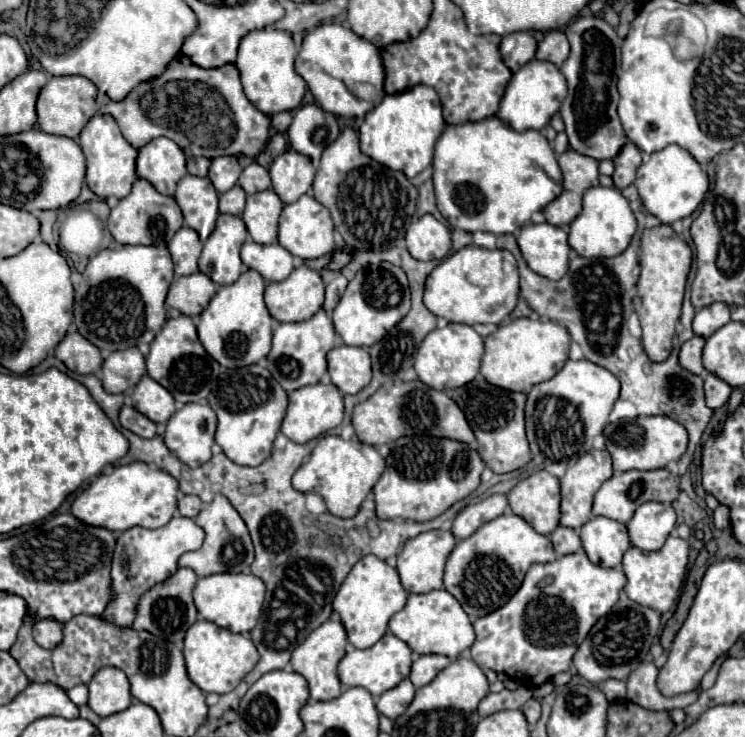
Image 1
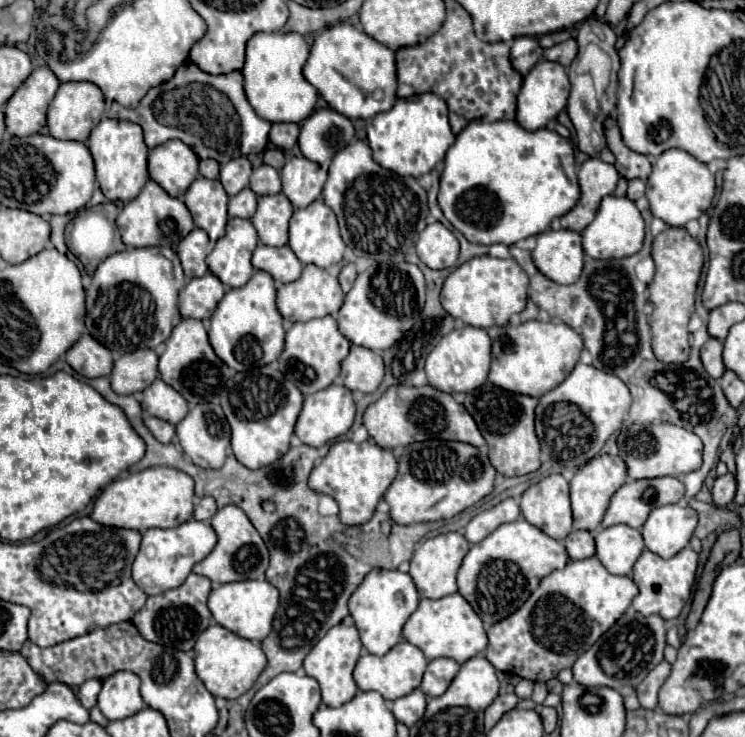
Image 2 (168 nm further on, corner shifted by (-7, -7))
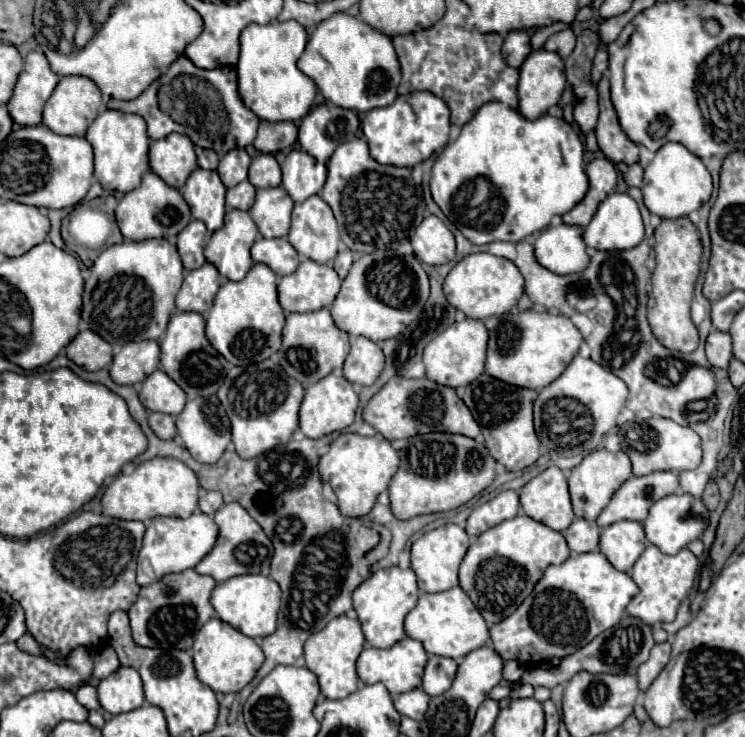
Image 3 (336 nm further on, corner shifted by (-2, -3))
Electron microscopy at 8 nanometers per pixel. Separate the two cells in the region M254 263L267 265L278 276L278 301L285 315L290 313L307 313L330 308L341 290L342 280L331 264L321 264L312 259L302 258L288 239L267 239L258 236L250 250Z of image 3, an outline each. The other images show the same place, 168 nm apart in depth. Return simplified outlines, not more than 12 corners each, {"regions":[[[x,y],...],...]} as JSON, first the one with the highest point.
{"regions":[[[259,235],[250,254],[278,278],[303,260],[285,237]],[[304,258],[278,278],[285,315],[330,308],[341,284],[331,264]]]}

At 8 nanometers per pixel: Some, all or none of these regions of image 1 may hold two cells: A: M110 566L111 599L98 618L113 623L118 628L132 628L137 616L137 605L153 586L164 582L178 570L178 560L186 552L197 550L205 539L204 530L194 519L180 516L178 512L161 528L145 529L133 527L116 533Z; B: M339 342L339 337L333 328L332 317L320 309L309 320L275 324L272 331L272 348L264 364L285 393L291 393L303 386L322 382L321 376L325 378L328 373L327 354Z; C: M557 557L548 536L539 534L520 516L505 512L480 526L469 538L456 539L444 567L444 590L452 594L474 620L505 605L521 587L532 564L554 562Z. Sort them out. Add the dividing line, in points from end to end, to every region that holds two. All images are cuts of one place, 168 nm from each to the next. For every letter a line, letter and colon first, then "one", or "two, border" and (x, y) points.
A: one
B: one
C: one

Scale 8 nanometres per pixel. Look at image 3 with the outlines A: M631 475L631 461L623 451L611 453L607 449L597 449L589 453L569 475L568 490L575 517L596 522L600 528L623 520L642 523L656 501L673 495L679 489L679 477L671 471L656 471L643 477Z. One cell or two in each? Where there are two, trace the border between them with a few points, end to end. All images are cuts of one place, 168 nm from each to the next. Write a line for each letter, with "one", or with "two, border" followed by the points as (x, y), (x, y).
A: two, border (630, 476), (611, 495), (596, 517), (596, 521)

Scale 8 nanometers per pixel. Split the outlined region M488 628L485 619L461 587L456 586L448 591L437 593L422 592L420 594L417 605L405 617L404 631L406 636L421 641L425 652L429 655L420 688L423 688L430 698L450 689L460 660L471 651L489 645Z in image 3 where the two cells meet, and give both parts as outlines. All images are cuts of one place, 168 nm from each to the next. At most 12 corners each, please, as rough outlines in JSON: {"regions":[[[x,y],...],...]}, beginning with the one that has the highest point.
{"regions":[[[461,587],[422,592],[406,636],[460,662],[489,645],[488,624]],[[429,655],[420,688],[430,698],[450,689],[459,662]]]}

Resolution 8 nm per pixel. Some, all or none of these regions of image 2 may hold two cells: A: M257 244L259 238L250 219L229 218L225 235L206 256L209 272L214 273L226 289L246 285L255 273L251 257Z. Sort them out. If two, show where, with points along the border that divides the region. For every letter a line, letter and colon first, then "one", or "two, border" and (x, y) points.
A: one

